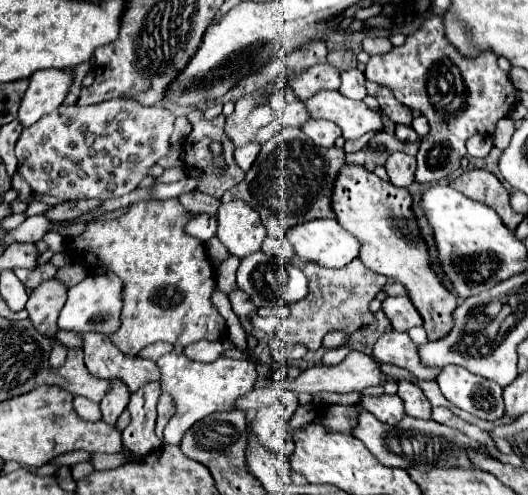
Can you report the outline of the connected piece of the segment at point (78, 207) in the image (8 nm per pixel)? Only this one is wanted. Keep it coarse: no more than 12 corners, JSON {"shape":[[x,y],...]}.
{"shape":[[99,200],[63,202],[45,212],[47,220],[71,220],[97,208]]}

